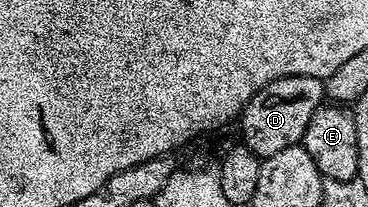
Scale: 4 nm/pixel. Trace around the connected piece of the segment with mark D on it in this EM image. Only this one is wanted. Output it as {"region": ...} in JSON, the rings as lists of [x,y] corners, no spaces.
{"region":[[[292,75],[291,77],[283,77],[282,79],[271,81],[259,93],[255,93],[255,97],[251,97],[251,101],[243,108],[239,116],[241,135],[245,138],[246,143],[244,146],[261,159],[280,153],[282,149],[298,146],[304,140],[307,121],[311,121],[315,109],[322,106],[324,99],[325,84],[315,77]]]}

